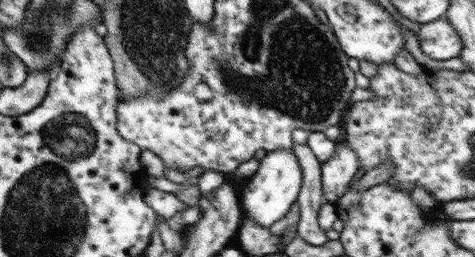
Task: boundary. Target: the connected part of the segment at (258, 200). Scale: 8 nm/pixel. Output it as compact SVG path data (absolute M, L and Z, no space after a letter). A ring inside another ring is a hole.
M292 148L268 151L260 161L258 171L248 180L241 192L243 216L251 218L264 228L272 227L272 224L276 224L297 202L303 179L304 173L300 169L300 161L296 159L296 153Z

